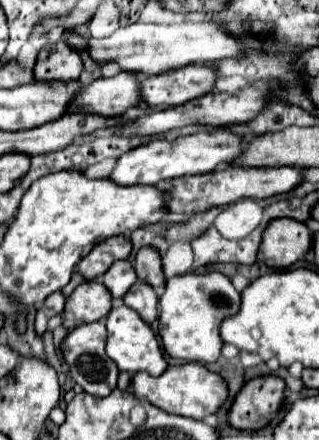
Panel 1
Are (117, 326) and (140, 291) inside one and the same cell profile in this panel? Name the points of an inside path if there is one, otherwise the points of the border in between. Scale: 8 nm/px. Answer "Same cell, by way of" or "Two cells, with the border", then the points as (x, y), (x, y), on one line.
Two cells, with the border (124, 305), (128, 306), (128, 308), (132, 308), (132, 310), (135, 310), (140, 315), (140, 318), (142, 320), (145, 320), (148, 324), (151, 324)

